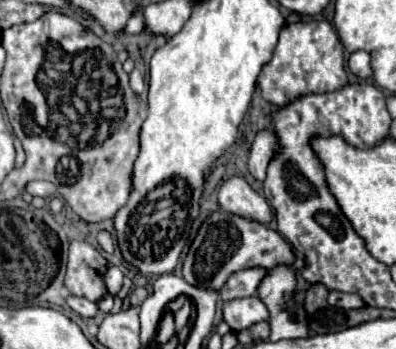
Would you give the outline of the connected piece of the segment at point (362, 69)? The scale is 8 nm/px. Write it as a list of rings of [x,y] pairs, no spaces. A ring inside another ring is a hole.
[[[363,50],[351,52],[347,64],[349,64],[349,70],[355,76],[359,76],[359,78],[369,78],[371,76],[371,58],[369,58],[367,52],[363,52]]]

